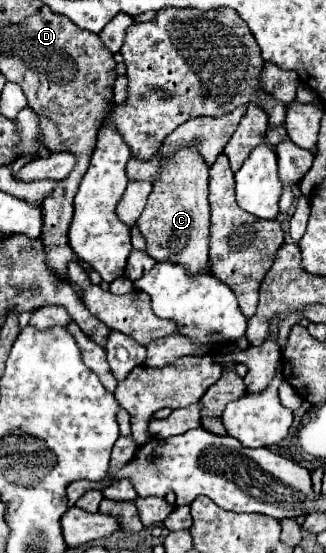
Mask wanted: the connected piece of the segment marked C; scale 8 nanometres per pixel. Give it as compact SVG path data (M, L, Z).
M176 148L168 156L158 150L152 160L130 156L126 164L130 180L152 180L154 190L148 196L148 206L138 218L138 228L146 240L146 254L156 262L172 262L186 268L190 276L208 268L208 164L196 148Z

